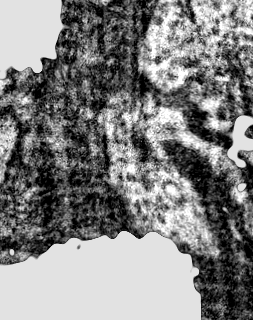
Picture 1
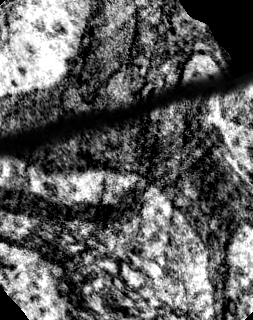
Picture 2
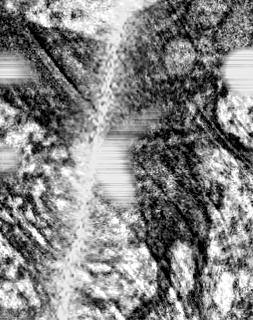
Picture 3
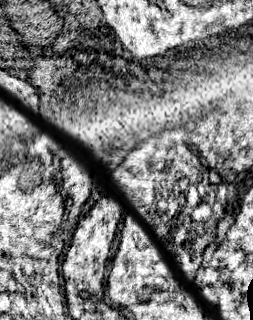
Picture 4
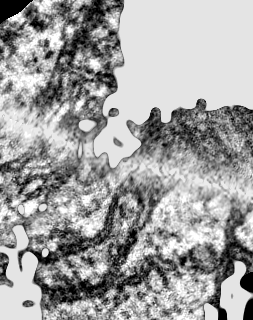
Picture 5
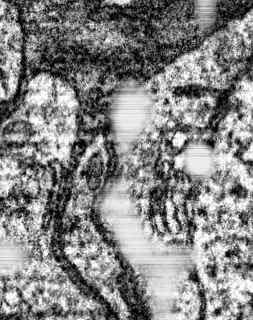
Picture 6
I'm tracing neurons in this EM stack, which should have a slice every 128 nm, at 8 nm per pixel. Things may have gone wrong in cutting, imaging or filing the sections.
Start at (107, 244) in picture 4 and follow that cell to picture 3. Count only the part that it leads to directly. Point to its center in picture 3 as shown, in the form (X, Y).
(180, 311)

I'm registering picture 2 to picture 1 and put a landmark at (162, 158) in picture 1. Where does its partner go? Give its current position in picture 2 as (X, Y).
(86, 183)

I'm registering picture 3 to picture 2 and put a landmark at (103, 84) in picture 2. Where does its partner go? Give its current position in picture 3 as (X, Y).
(169, 43)

